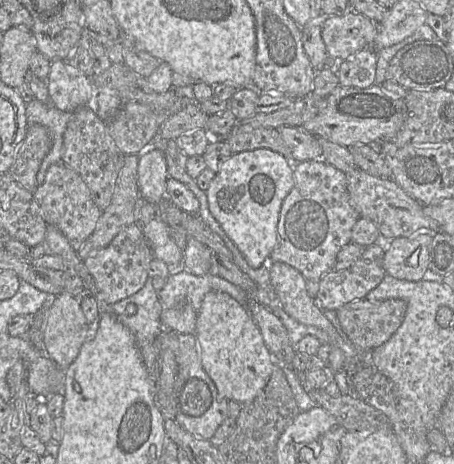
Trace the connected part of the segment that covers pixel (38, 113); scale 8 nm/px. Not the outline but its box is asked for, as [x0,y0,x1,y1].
[26,99,72,184]

